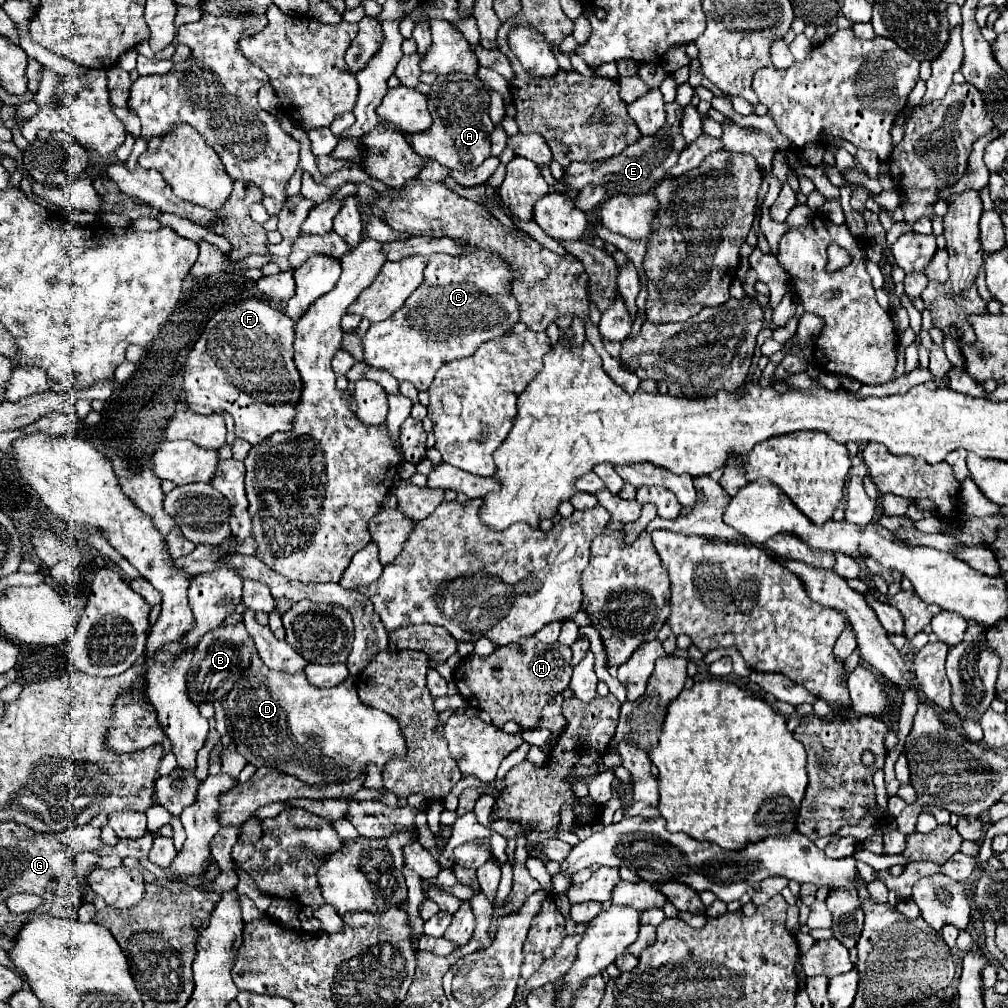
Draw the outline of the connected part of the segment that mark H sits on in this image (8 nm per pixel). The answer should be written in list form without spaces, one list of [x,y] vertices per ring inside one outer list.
[[[534,635],[524,637],[522,641],[502,645],[494,653],[480,657],[468,655],[460,661],[454,671],[454,683],[464,697],[464,701],[478,709],[486,711],[492,717],[492,723],[504,727],[506,721],[516,721],[524,729],[532,729],[538,723],[542,707],[550,697],[562,693],[572,675],[572,651],[566,645],[542,645]]]

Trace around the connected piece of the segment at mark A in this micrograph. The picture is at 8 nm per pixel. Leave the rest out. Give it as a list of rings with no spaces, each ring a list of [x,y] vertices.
[[[450,73],[438,75],[428,93],[428,111],[432,115],[432,127],[426,133],[416,133],[412,137],[412,149],[424,157],[442,163],[448,169],[472,171],[484,159],[490,157],[490,133],[494,129],[488,117],[490,95],[476,75]]]

